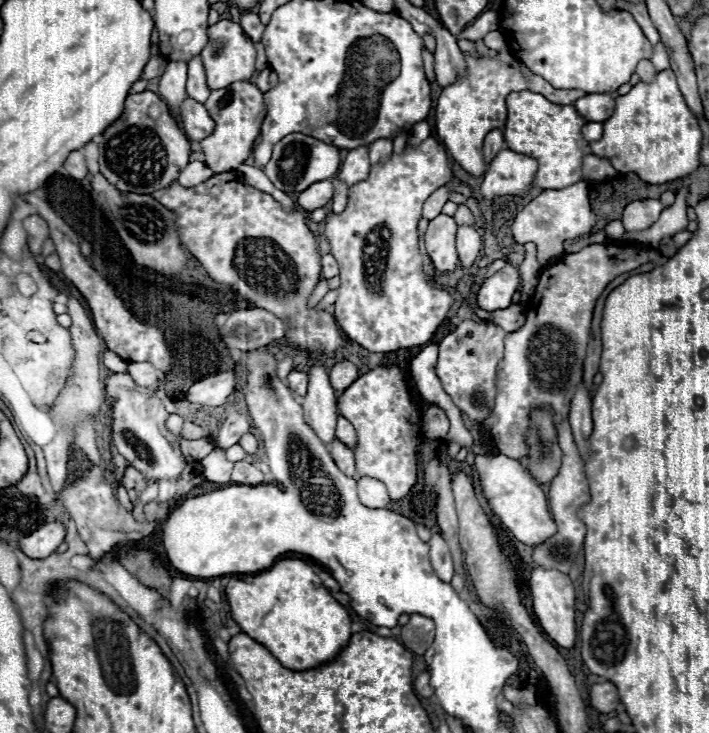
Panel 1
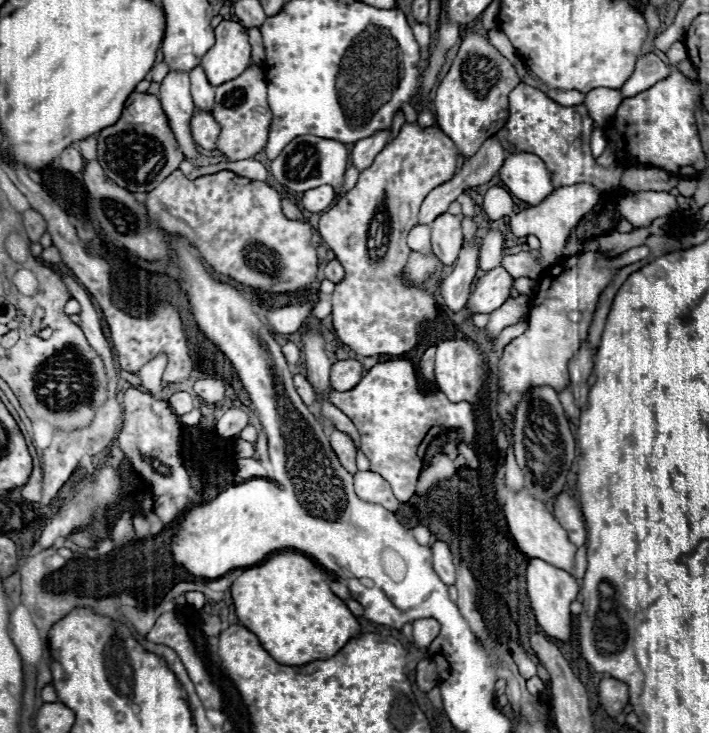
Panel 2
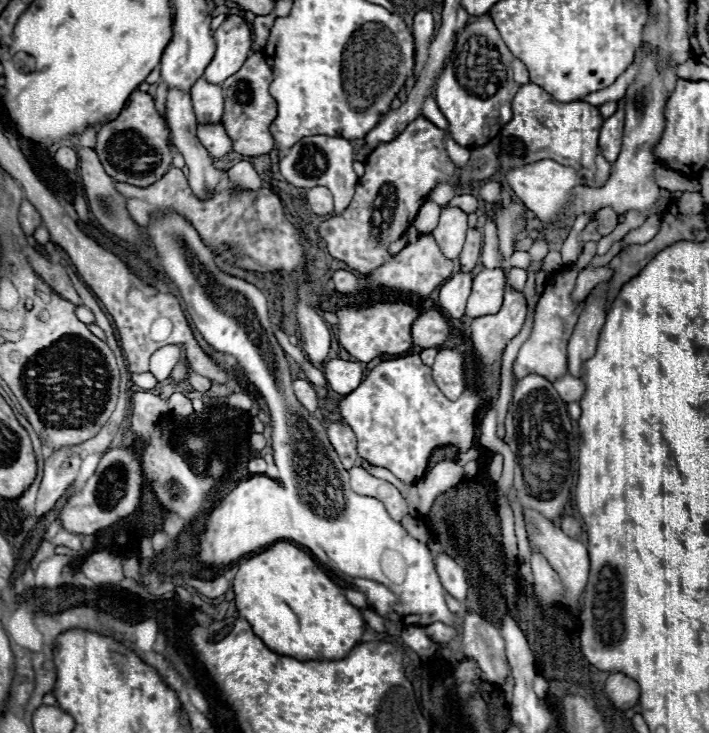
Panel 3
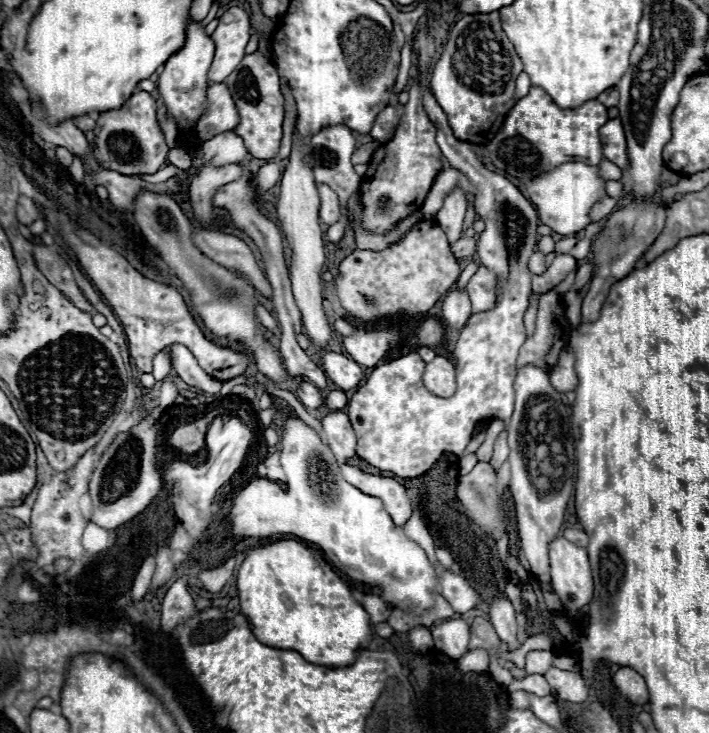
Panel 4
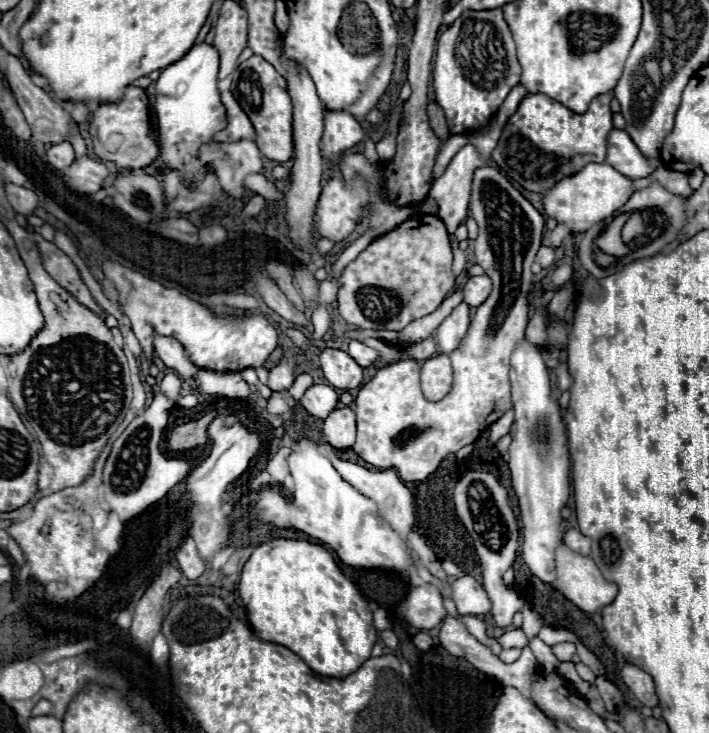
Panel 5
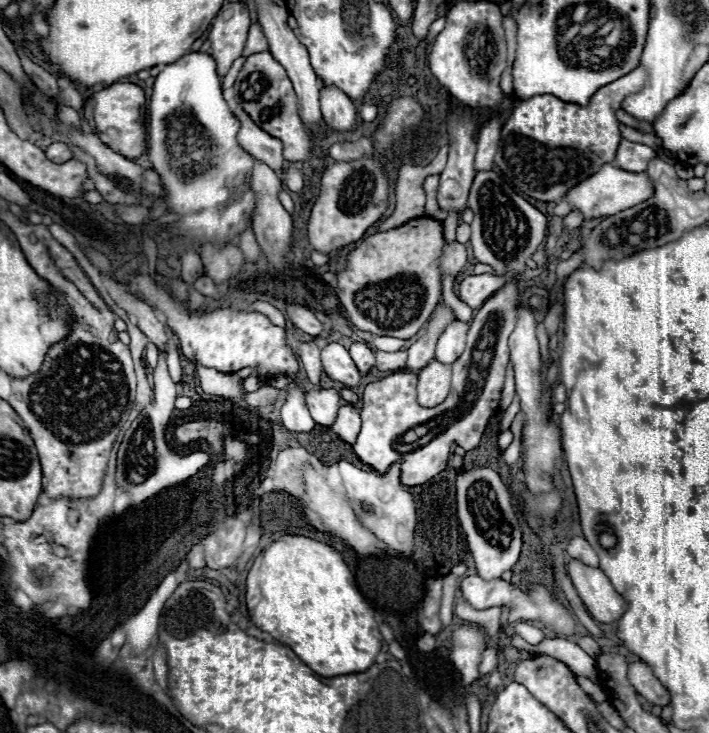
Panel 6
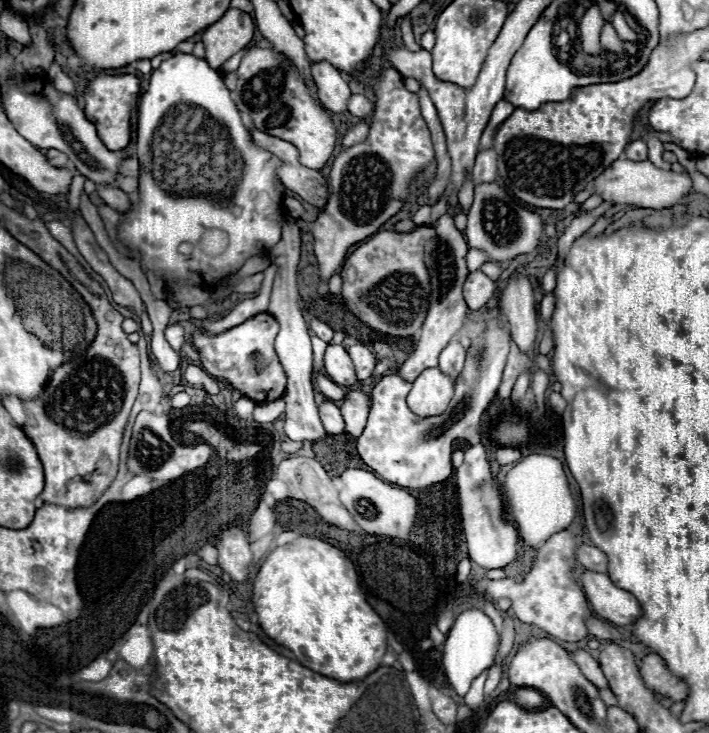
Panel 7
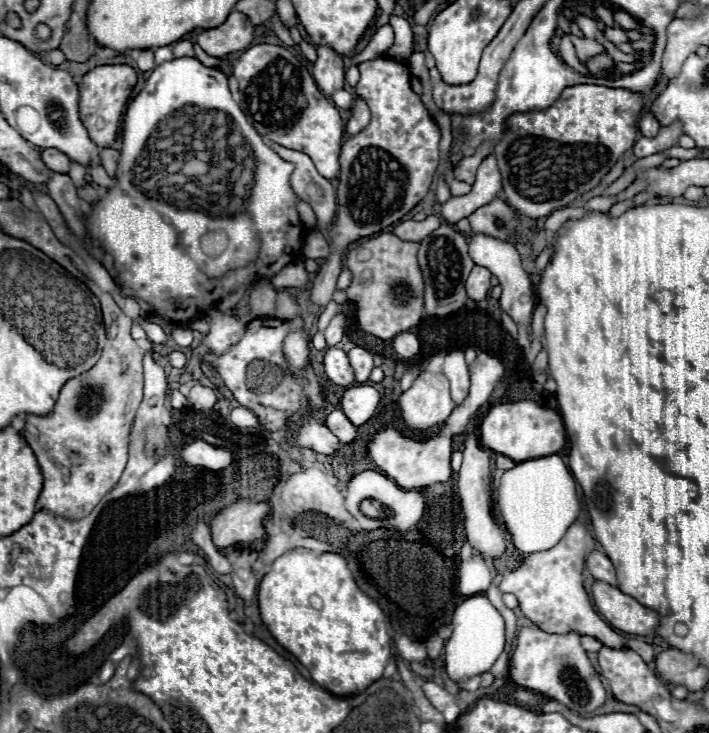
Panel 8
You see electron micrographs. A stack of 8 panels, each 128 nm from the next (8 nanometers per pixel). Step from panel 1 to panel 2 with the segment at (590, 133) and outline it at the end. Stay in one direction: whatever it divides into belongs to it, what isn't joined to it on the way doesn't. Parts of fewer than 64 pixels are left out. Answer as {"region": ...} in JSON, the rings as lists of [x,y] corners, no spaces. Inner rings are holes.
{"region":[[[594,126],[594,130],[592,130],[592,136],[590,136],[590,148],[592,148],[594,158],[598,158],[598,156],[604,152],[604,148],[606,148],[604,132],[602,132],[600,126]]]}

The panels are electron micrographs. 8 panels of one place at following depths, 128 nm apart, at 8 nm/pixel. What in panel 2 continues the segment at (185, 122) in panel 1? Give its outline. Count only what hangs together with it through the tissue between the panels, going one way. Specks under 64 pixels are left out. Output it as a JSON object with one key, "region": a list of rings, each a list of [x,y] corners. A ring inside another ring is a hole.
{"region":[[[194,110],[192,120],[190,120],[190,132],[192,132],[192,138],[196,140],[198,146],[202,146],[206,150],[214,150],[216,138],[220,134],[220,126],[216,124],[216,120],[210,112]]]}

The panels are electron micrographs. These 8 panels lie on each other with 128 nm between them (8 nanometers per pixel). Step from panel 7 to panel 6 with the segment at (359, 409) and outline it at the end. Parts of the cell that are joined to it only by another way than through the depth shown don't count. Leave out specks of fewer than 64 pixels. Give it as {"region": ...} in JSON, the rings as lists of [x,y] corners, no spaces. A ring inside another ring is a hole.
{"region":[[[346,404],[338,410],[338,416],[336,416],[336,422],[330,426],[330,430],[342,438],[344,442],[348,444],[354,444],[356,442],[356,436],[360,432],[360,412],[352,406],[352,404]]]}

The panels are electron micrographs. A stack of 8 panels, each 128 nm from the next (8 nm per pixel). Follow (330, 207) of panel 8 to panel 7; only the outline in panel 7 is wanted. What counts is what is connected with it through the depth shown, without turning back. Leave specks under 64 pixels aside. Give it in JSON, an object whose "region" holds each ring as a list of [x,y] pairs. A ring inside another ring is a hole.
{"region":[[[250,128],[250,136],[256,146],[268,150],[272,156],[276,156],[282,162],[276,172],[288,190],[300,194],[308,204],[312,204],[316,208],[326,206],[326,202],[328,202],[326,178],[316,170],[300,166],[298,150],[290,142],[284,142],[284,140],[270,136],[266,132],[260,132],[256,128]]]}

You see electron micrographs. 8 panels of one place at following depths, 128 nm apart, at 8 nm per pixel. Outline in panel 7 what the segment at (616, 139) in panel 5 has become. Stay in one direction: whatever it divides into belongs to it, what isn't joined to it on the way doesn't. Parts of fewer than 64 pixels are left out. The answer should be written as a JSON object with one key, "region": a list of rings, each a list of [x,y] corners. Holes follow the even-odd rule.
{"region":[[[634,140],[624,148],[624,158],[632,160],[632,162],[646,160],[646,154],[648,154],[648,148],[646,148],[646,142],[642,142],[642,140]]]}

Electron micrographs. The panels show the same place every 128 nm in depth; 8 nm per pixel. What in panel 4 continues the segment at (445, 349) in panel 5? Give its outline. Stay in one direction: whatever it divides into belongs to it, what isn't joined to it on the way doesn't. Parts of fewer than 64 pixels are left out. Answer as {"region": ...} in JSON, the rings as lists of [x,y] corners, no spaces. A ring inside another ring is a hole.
{"region":[[[452,288],[446,292],[442,302],[442,320],[446,328],[460,330],[470,318],[470,298],[466,290]]]}

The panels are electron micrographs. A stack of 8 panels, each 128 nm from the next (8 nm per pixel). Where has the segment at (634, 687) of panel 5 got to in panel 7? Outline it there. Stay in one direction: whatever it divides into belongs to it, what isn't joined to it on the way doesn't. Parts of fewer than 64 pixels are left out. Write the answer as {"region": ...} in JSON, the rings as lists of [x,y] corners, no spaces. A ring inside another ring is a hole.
{"region":[[[656,654],[644,656],[638,672],[646,688],[654,694],[660,694],[662,698],[670,698],[672,702],[678,702],[688,696],[688,686],[680,678],[672,676],[666,664],[662,662],[662,658]]]}

